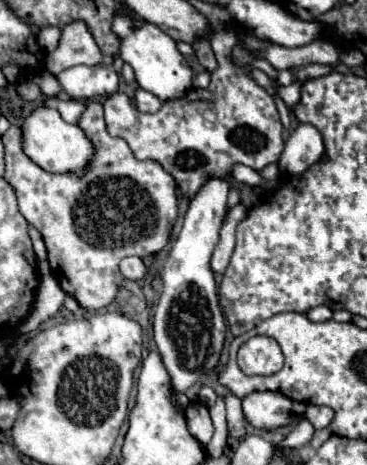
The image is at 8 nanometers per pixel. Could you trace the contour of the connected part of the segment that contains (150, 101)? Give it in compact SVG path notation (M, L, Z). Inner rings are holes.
M137 88L137 90L135 90L133 104L135 104L137 110L141 110L141 112L157 112L157 110L163 106L163 102L161 102L157 96L153 96L151 92L147 92L147 90L143 90L143 88Z

